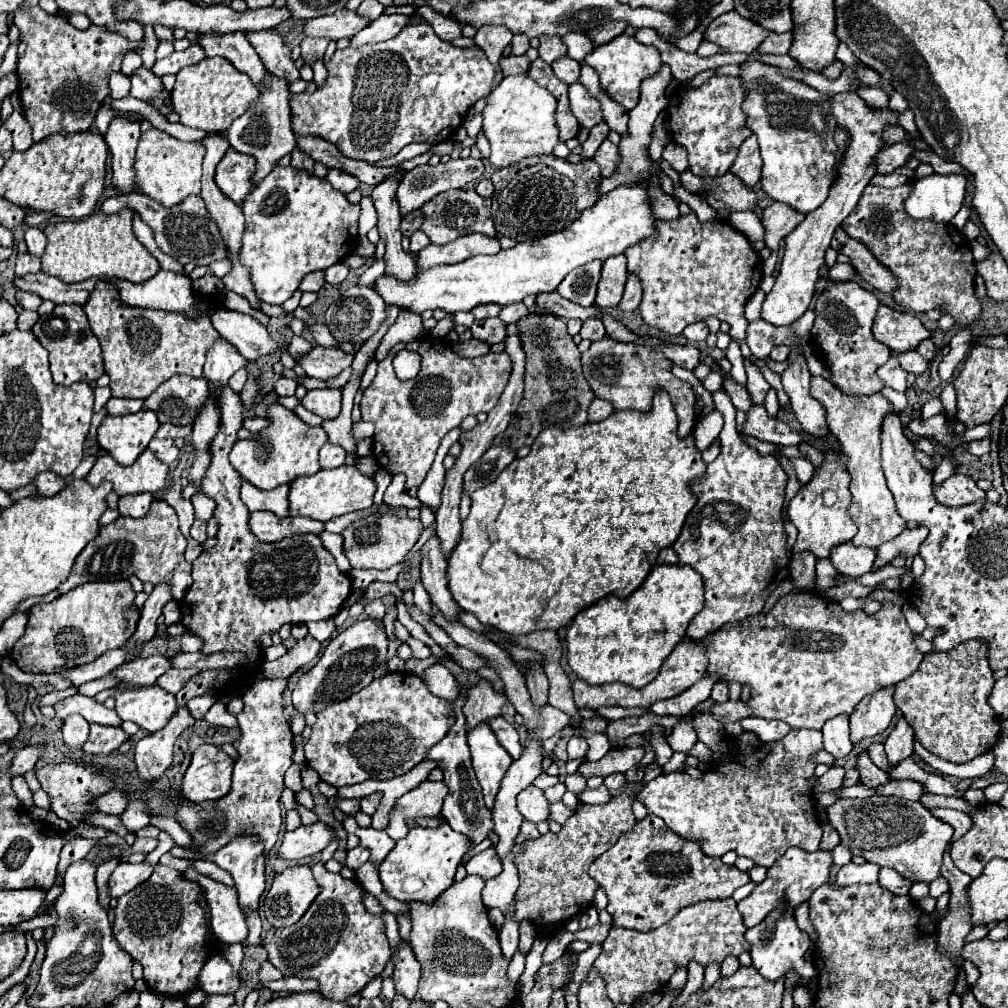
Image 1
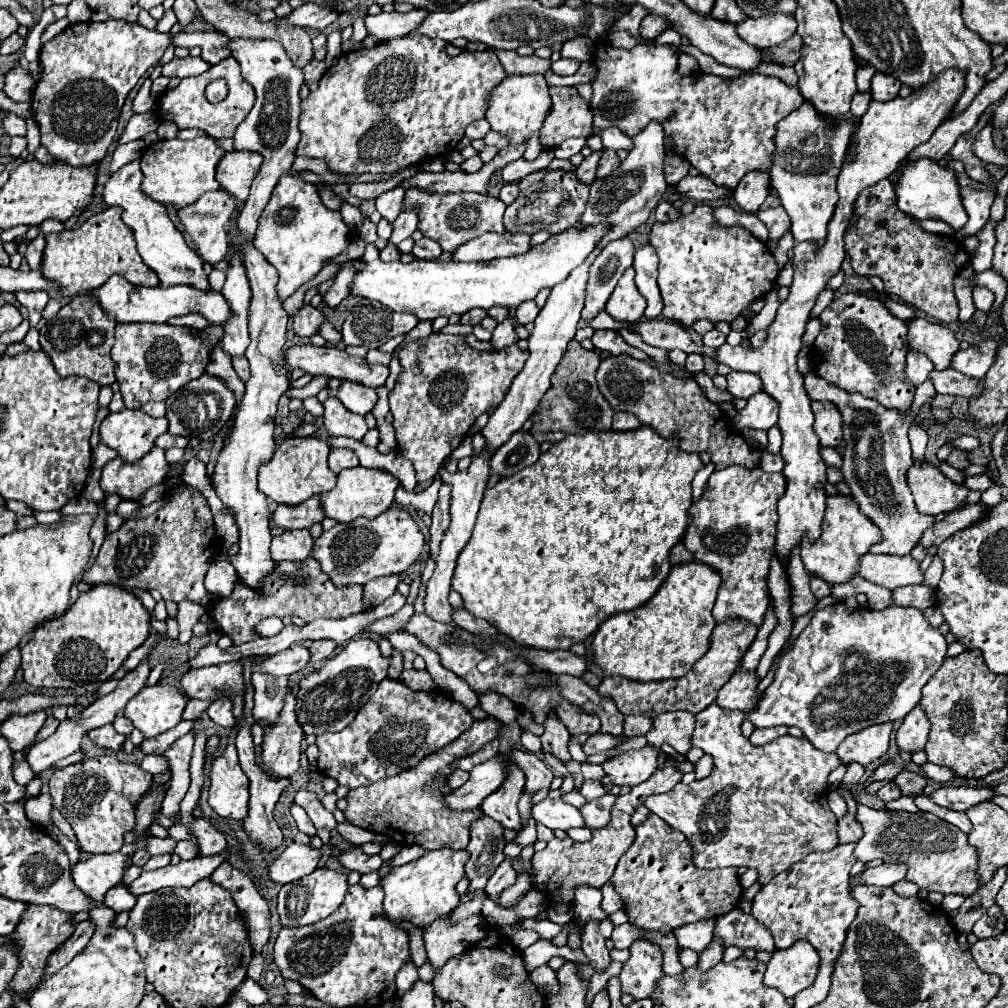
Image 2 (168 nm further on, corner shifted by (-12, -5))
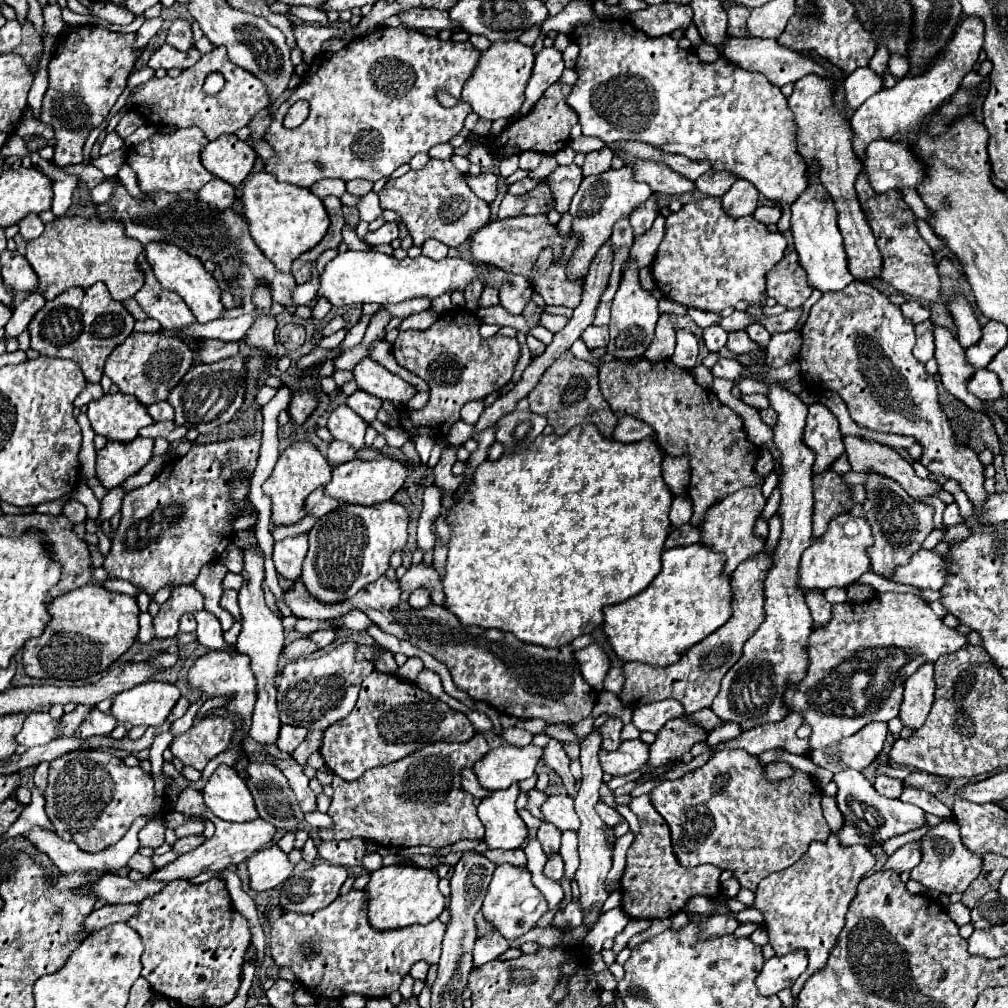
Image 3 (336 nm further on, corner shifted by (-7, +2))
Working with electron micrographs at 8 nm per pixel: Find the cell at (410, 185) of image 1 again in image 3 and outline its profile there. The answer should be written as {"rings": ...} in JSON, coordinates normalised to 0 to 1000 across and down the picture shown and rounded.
{"rings":[[[383,220],[373,230],[365,230],[365,234],[361,234],[361,240],[367,244],[375,244],[375,242],[387,242],[393,236],[395,236],[395,224],[389,220]]]}

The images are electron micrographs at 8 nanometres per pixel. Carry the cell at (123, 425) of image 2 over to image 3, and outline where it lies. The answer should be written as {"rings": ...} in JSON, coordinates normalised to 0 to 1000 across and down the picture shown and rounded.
{"rings":[[[121,389],[103,391],[99,397],[91,397],[85,411],[95,431],[115,438],[129,438],[137,433],[139,425],[153,421],[145,403]]]}

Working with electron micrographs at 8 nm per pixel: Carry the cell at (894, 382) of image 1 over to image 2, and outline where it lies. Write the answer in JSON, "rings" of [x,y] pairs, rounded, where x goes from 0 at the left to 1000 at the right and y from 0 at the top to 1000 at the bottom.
{"rings":[[[902,350],[900,352],[900,366],[898,372],[902,376],[904,382],[914,382],[916,378],[922,376],[922,370],[926,366],[926,360],[918,354],[918,352],[910,352],[910,350]]]}

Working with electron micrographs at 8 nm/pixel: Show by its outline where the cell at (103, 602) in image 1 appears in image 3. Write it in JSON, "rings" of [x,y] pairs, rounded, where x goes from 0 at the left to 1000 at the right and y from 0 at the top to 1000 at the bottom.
{"rings":[[[89,577],[89,579],[85,579],[85,581],[81,581],[81,583],[75,583],[75,585],[71,585],[71,587],[67,587],[67,589],[62,589],[60,593],[54,593],[52,597],[50,597],[50,611],[52,611],[52,615],[48,617],[48,621],[46,621],[46,625],[44,625],[44,629],[40,631],[40,633],[32,633],[32,635],[28,635],[26,637],[26,641],[24,641],[24,645],[22,645],[22,651],[24,651],[24,665],[26,665],[26,669],[30,671],[30,673],[54,673],[54,675],[81,675],[81,673],[71,673],[71,671],[83,671],[83,673],[89,673],[89,671],[95,671],[95,669],[99,669],[99,667],[103,667],[115,653],[119,653],[131,639],[133,639],[133,635],[135,635],[135,629],[137,629],[137,609],[139,609],[139,605],[137,605],[137,599],[135,599],[135,595],[131,593],[131,591],[125,591],[125,589],[117,589],[117,587],[109,587],[109,585],[105,585],[103,581],[99,581],[99,579],[93,579],[93,577]]]}

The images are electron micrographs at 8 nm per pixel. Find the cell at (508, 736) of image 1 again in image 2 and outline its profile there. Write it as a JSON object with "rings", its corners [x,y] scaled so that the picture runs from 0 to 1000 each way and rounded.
{"rings":[[[507,741],[507,751],[523,771],[521,785],[533,785],[533,789],[529,791],[529,797],[541,793],[545,787],[545,779],[549,775],[549,765],[537,755],[533,747],[527,747],[515,741]]]}

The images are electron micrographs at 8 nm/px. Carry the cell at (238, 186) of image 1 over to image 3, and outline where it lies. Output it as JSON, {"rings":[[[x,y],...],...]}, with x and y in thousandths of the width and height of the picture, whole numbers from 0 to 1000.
{"rings":[[[220,133],[216,139],[206,141],[198,157],[206,171],[210,171],[214,177],[236,185],[248,173],[254,151],[246,141],[236,139],[234,133]]]}

